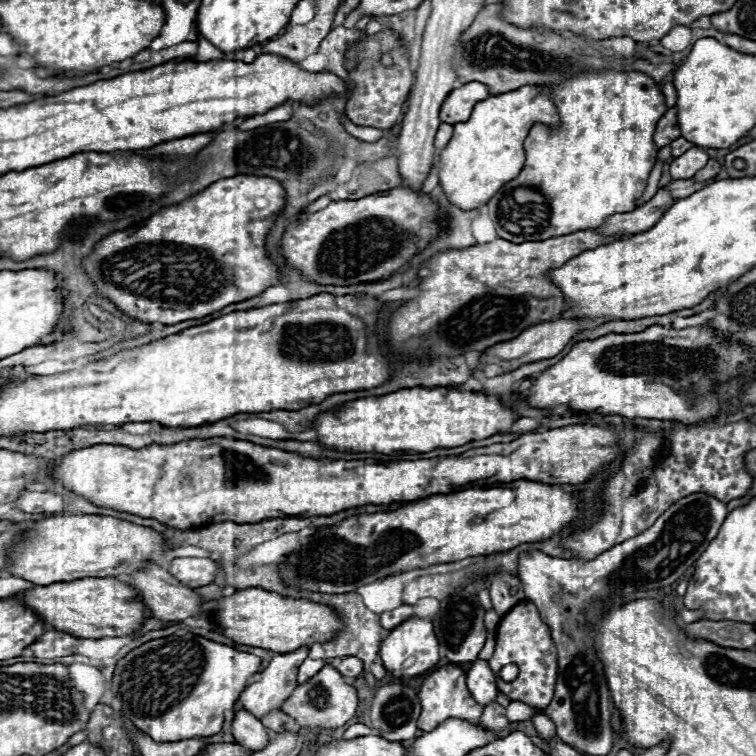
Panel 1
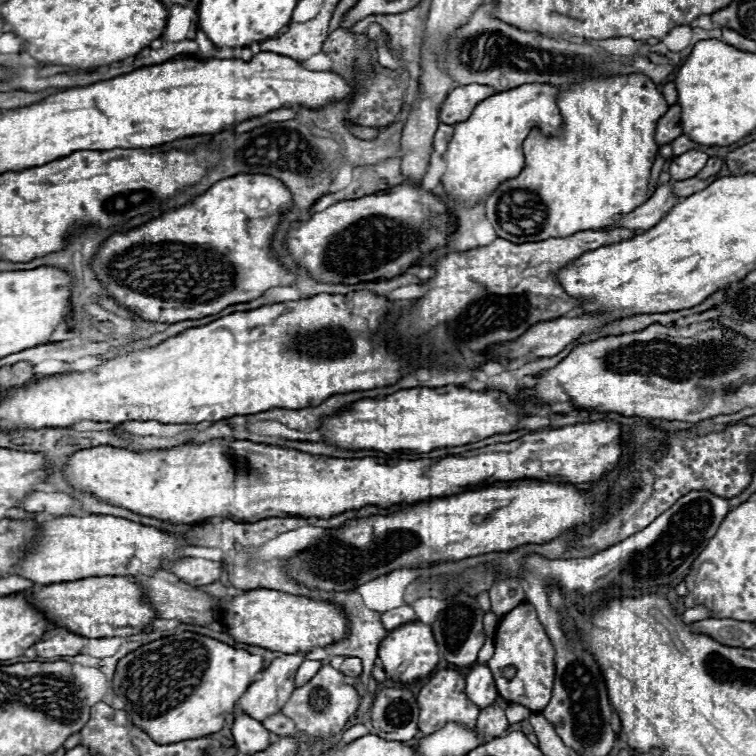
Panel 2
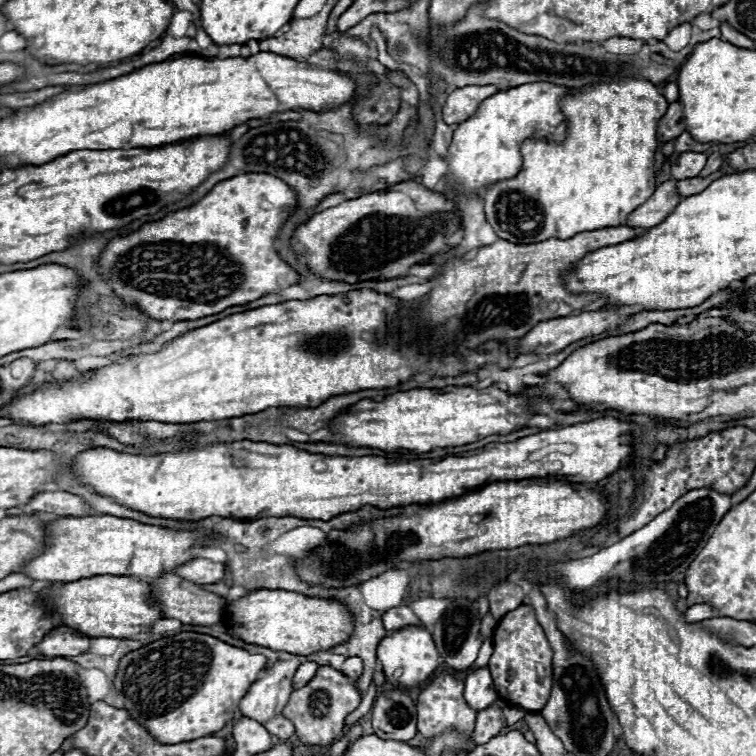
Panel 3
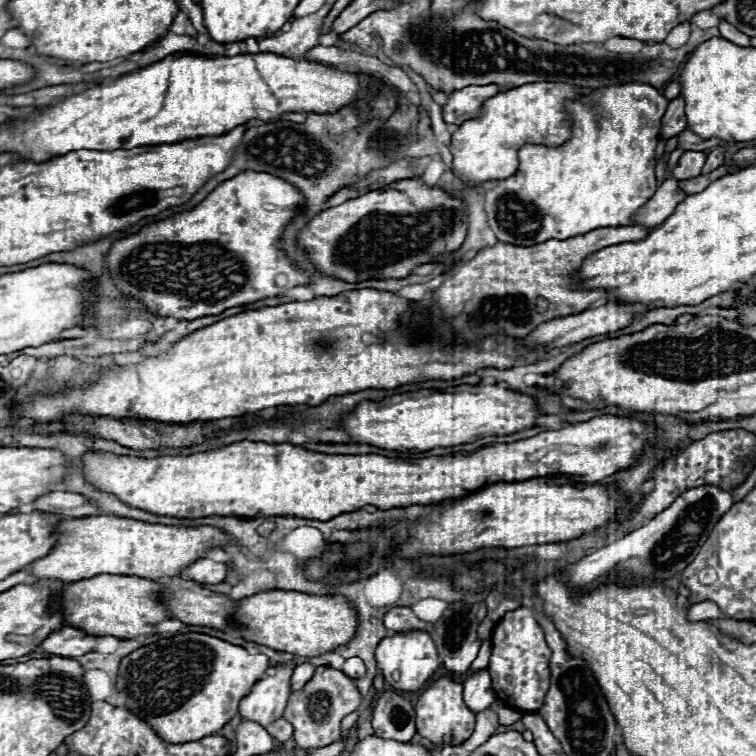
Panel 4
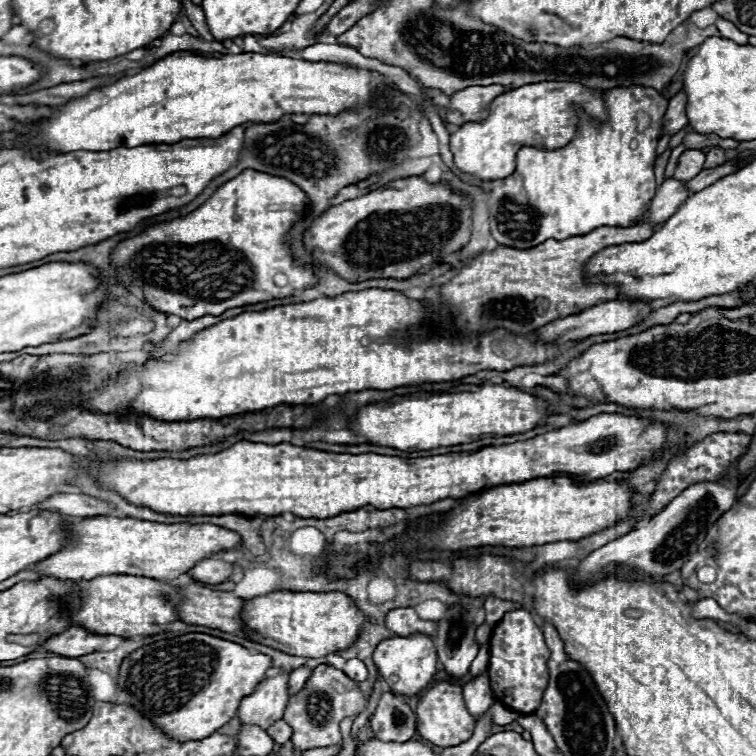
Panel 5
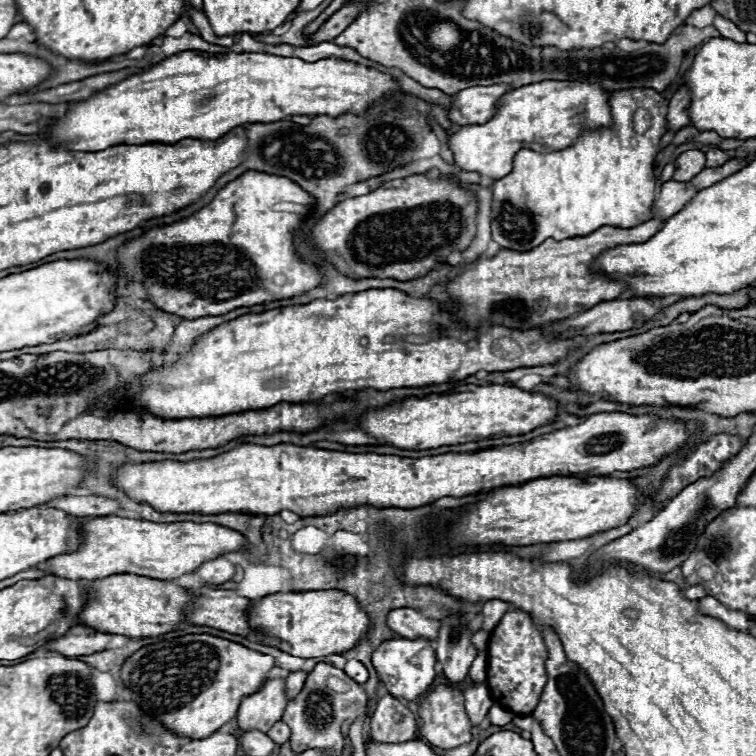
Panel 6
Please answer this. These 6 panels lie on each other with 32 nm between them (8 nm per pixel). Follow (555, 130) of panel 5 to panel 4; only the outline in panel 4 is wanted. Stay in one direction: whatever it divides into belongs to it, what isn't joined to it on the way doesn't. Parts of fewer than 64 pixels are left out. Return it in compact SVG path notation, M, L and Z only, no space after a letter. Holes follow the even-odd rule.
M536 82L500 92L482 104L480 116L466 120L452 134L450 170L468 186L504 180L518 172L518 150L526 142L560 146L570 138L572 120L564 112L564 100L578 98L582 88L565 83Z

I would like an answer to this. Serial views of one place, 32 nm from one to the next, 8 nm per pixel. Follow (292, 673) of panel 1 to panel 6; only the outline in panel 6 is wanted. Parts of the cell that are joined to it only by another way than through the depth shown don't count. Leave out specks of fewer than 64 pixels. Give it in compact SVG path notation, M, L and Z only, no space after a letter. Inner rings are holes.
M268 678L258 692L246 696L238 708L238 726L240 730L258 728L268 732L280 718L288 704L286 698L286 678Z

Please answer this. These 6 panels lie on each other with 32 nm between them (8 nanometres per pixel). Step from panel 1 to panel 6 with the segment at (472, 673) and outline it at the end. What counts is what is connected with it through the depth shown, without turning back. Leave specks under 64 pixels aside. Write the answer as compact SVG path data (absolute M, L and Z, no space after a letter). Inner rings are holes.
M482 682L482 684L470 684L466 690L464 690L464 706L466 706L466 714L468 718L472 720L472 726L480 726L484 716L488 714L490 706L494 704L492 698L490 698L490 690L488 690L488 684Z

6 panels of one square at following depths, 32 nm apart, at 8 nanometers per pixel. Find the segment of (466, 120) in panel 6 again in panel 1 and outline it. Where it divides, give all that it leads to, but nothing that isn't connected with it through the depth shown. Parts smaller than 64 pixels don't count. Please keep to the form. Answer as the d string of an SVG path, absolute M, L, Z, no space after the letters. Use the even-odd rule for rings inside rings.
M470 82L450 92L450 96L444 100L440 110L440 120L446 124L458 124L466 122L470 118L470 112L476 102L486 100L490 96L486 84L482 82Z

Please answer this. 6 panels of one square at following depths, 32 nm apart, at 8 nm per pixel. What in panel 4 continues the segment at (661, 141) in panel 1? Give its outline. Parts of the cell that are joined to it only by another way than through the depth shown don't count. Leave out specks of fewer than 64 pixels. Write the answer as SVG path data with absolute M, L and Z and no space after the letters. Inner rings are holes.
M678 96L676 100L670 102L664 118L662 118L662 124L660 124L660 138L662 140L668 140L668 138L674 138L678 136L680 132L686 130L686 118L684 118L684 100L682 96Z

